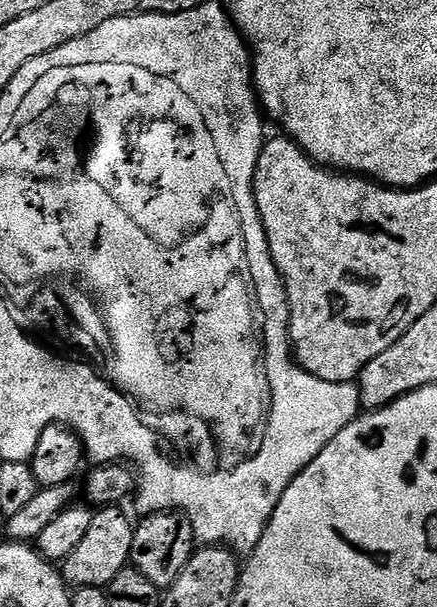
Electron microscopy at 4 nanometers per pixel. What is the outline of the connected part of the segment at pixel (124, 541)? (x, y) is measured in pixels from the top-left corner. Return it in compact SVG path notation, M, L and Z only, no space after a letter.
M107 506L98 509L91 520L91 528L87 528L87 533L83 535L83 541L75 547L75 552L71 552L71 556L67 556L65 561L60 563L59 569L62 578L65 579L65 585L70 588L104 588L109 586L111 580L115 580L115 576L119 576L119 572L123 572L123 568L130 565L133 527L134 523L129 522L128 516L121 511L121 508Z

